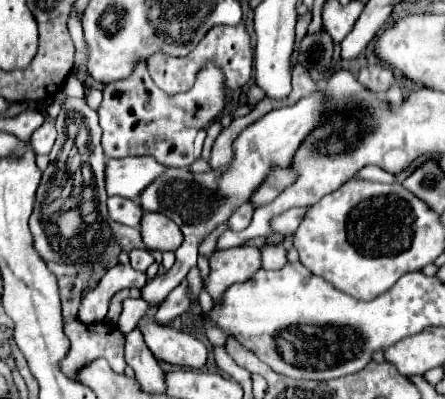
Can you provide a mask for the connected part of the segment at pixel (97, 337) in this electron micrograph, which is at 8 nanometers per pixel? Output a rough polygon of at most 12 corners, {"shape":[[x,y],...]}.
{"shape":[[64,324],[70,350],[60,368],[74,378],[106,358],[124,374],[124,334],[116,324]]}

